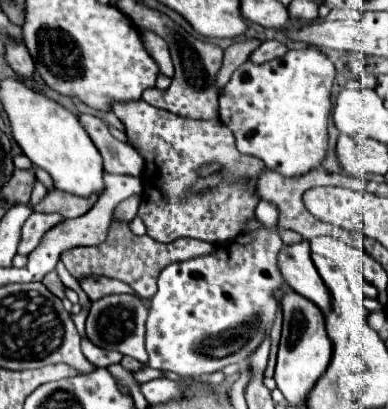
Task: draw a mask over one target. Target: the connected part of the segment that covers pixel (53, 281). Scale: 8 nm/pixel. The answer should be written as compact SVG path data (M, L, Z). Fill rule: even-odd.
M48 272L48 274L44 276L42 284L44 284L54 296L58 296L58 298L64 298L64 296L66 296L66 288L64 288L64 284L60 282L60 278L58 278L56 272Z

